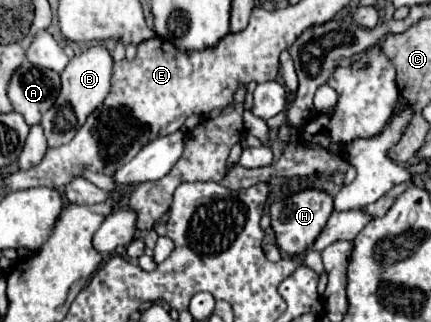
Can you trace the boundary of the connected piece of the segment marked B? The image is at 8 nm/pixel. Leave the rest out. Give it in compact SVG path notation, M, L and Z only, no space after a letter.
M94 45L88 51L74 55L74 59L70 59L66 71L62 71L62 75L60 75L62 91L60 91L54 107L50 107L50 111L46 111L40 121L44 135L48 139L48 147L60 147L60 145L70 143L74 139L74 135L80 131L80 127L86 121L86 117L90 115L90 111L94 111L102 103L102 99L110 91L112 63L114 61L112 61L108 49L102 45Z

